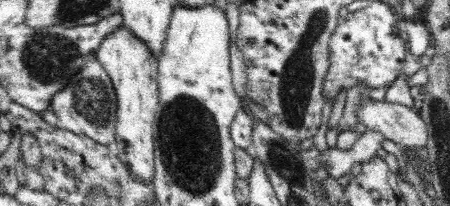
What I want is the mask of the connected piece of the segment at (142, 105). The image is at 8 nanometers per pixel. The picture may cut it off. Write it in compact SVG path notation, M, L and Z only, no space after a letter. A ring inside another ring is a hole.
M125 24L104 35L96 49L97 60L109 76L117 93L118 158L139 182L151 185L154 172L154 113L158 108L158 55L151 52L145 40L135 36Z

